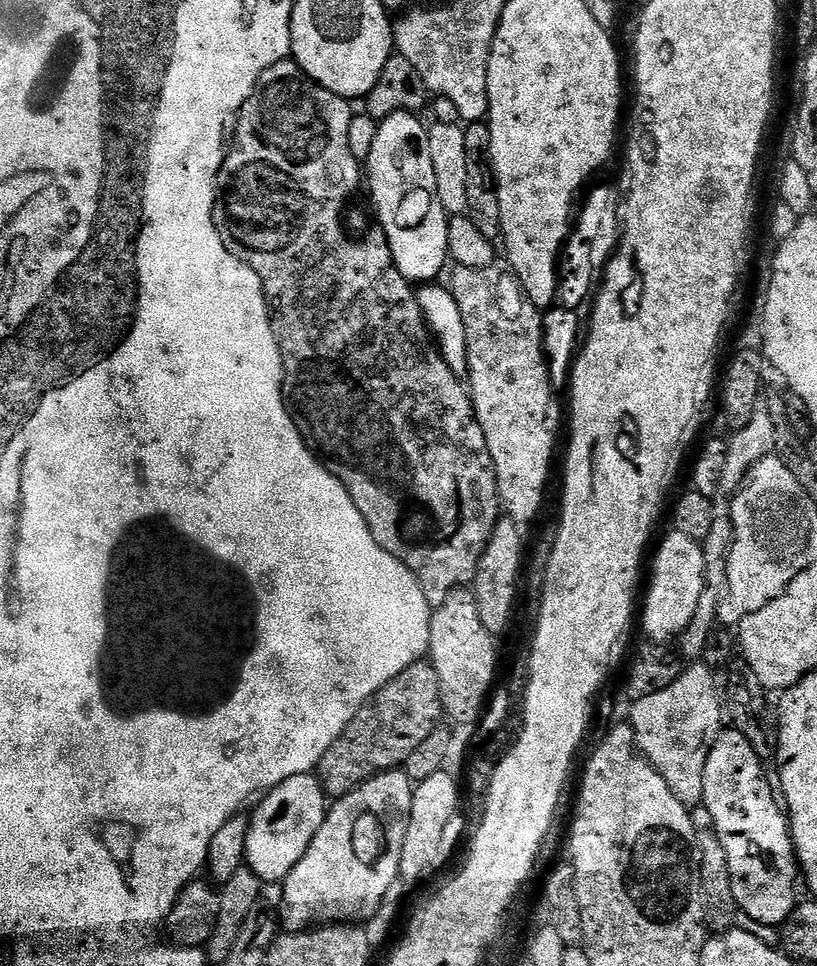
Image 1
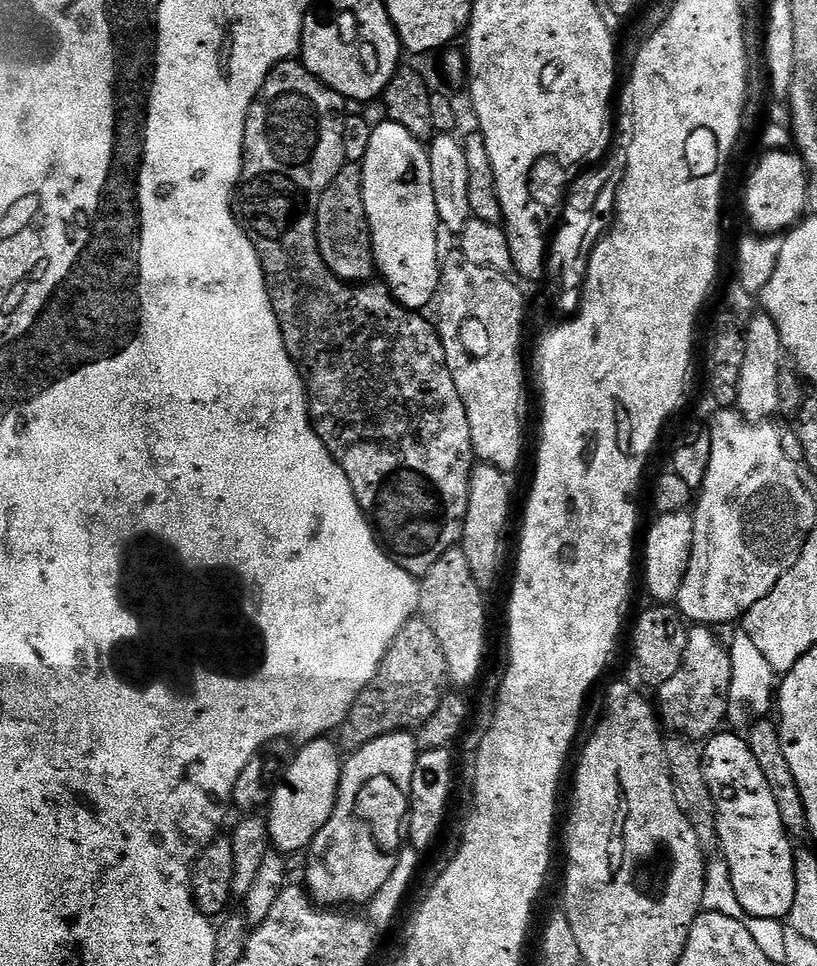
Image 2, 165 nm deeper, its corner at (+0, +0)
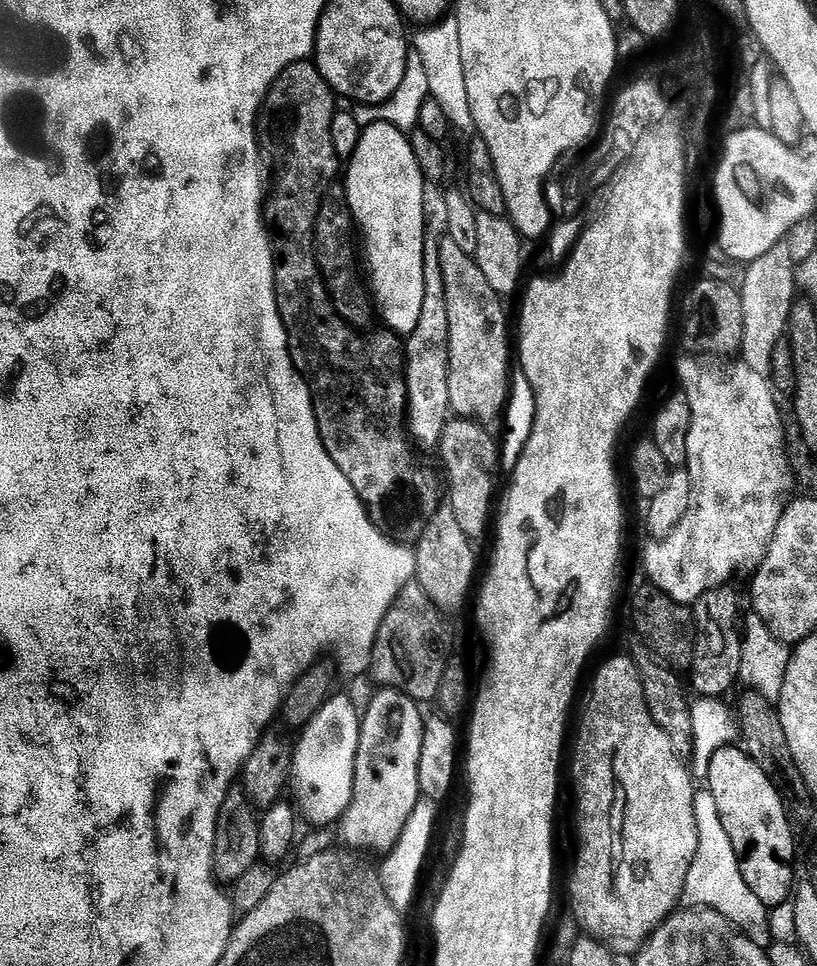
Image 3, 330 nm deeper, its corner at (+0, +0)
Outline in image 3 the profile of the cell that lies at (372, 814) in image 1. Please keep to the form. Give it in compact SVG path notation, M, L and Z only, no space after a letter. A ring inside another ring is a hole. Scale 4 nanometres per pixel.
M386 688L377 693L369 702L368 709L362 712L360 741L354 766L354 794L350 798L350 806L338 821L340 836L345 844L343 847L356 854L392 852L398 838L402 838L402 830L406 830L406 822L410 822L410 814L414 814L416 804L422 798L418 782L418 758L422 758L425 717L420 716L421 705L404 690Z

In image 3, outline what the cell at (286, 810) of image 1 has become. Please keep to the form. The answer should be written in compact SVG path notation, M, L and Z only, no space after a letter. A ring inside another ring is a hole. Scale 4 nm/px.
M333 695L299 733L300 741L291 753L290 788L296 791L299 815L312 824L335 825L350 806L361 719L350 697Z

